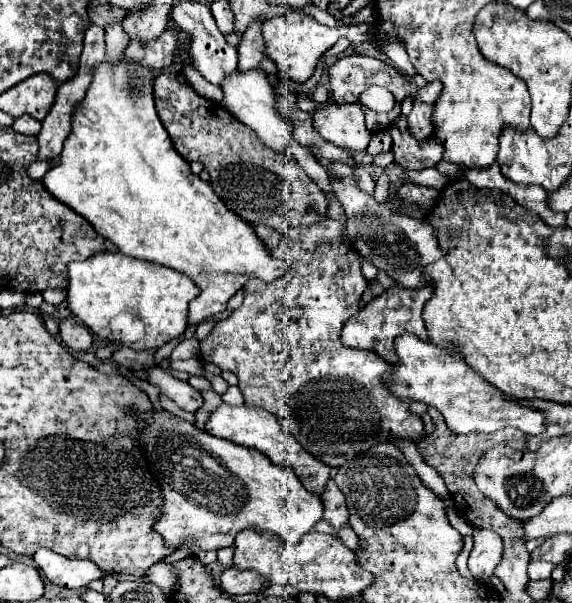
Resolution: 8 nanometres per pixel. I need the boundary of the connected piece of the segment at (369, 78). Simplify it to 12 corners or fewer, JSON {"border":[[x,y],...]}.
{"border":[[344,56],[330,70],[334,102],[358,102],[386,86],[398,102],[410,82],[370,56]]}

